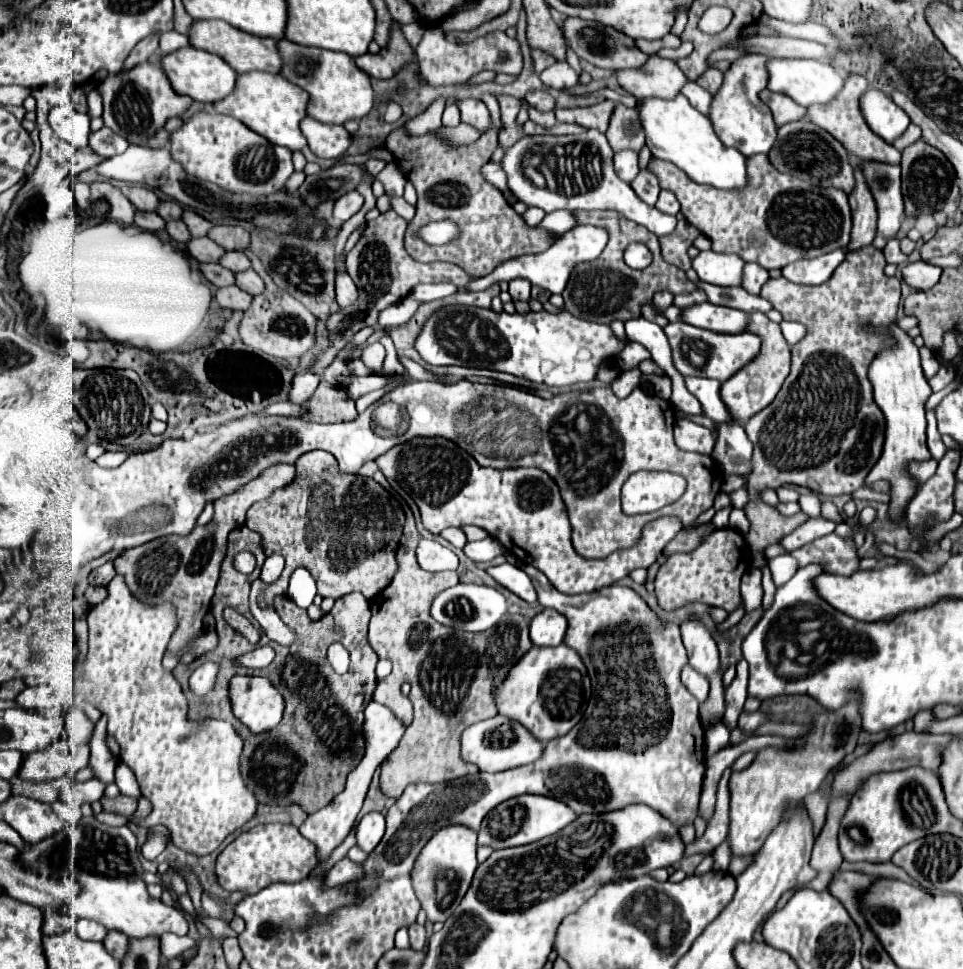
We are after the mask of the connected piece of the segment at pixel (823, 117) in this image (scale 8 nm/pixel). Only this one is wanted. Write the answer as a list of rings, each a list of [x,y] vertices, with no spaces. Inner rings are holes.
[[[851,74],[847,76],[847,86],[839,92],[839,98],[835,98],[835,102],[829,102],[827,106],[811,106],[807,116],[811,122],[815,122],[817,126],[821,126],[823,130],[827,130],[829,134],[833,134],[851,154],[855,154],[855,158],[859,158],[861,162],[883,162],[883,164],[901,164],[901,152],[883,142],[883,138],[879,138],[865,122],[863,114],[861,114],[861,96],[867,92],[869,84],[863,76]]]

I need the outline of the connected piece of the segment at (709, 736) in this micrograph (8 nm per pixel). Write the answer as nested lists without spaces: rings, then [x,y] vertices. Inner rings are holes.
[[[717,722],[717,724],[713,726],[713,730],[709,730],[709,732],[705,734],[705,746],[703,746],[705,758],[717,754],[717,752],[723,750],[727,744],[729,744],[729,730],[725,728],[723,722]]]

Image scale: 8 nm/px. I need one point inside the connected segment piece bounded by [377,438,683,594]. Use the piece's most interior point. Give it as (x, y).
(521, 507)

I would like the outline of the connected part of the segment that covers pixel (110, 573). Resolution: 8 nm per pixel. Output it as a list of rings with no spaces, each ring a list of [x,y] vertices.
[[[107,562],[107,564],[95,568],[95,570],[89,574],[89,584],[91,584],[91,586],[107,586],[113,576],[115,576],[113,562]]]

